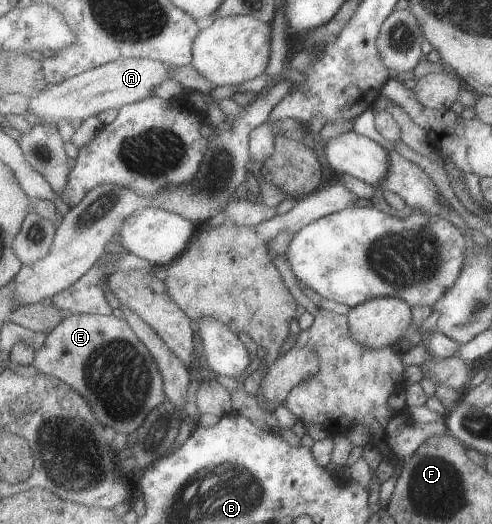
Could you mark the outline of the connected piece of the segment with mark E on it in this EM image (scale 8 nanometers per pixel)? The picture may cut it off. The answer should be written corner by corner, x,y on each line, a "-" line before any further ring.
74,314
52,330
46,338
46,344
35,355
31,366
47,376
60,378
80,392
92,408
96,408
96,418
104,427
114,428
116,433
132,434
140,430
148,414
167,400
164,378
160,366
148,346
136,335
132,326
122,318
113,315

